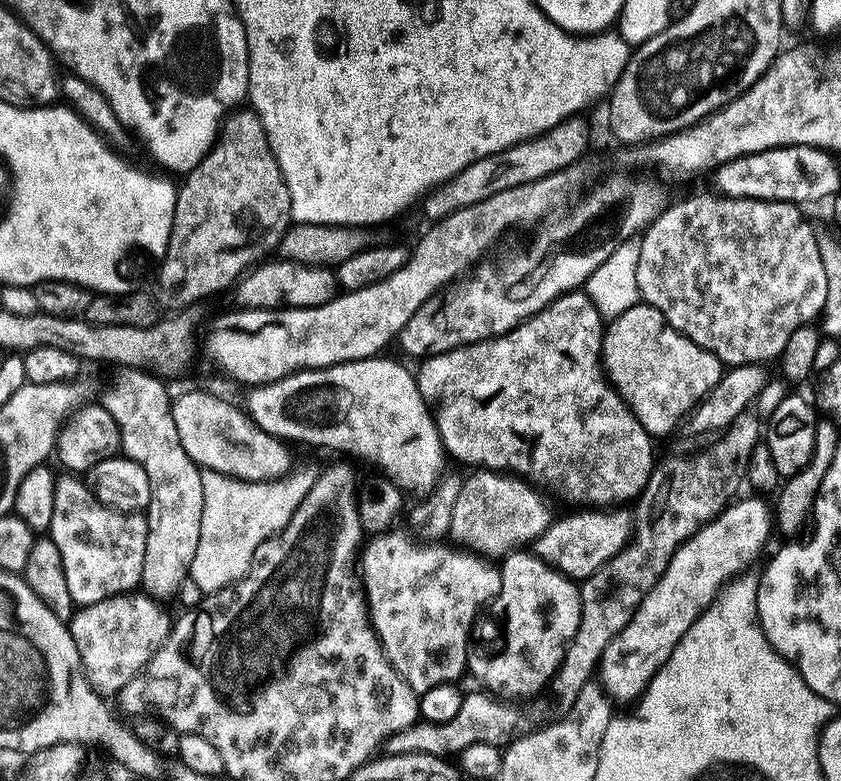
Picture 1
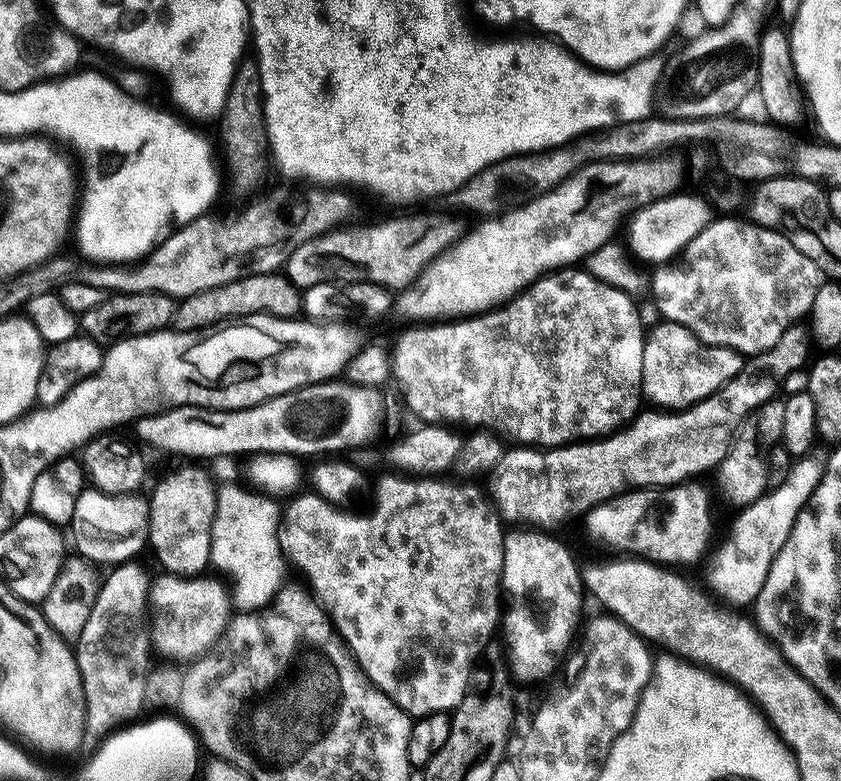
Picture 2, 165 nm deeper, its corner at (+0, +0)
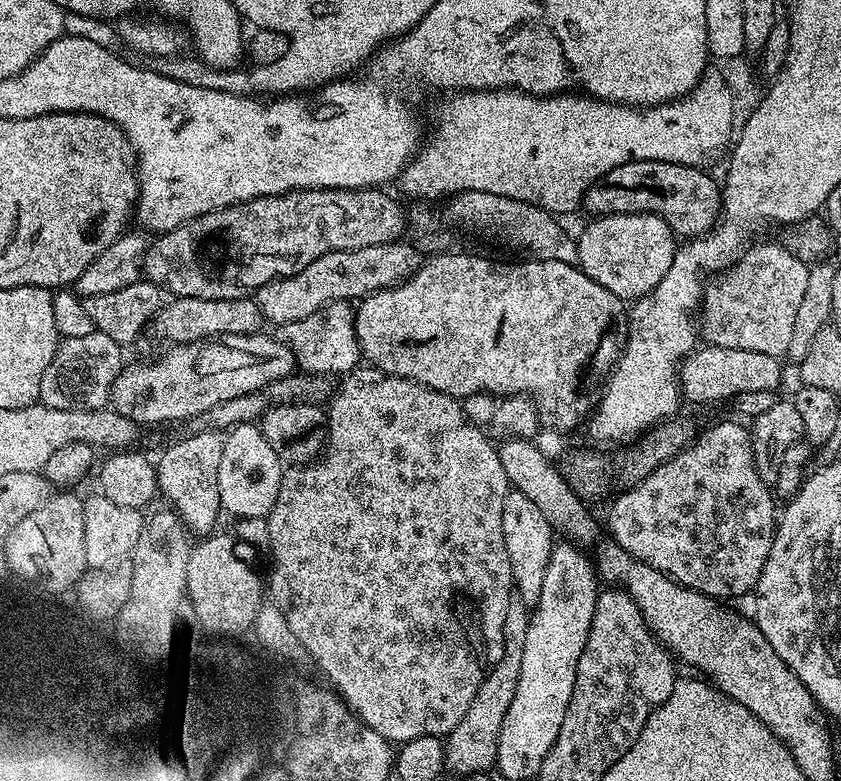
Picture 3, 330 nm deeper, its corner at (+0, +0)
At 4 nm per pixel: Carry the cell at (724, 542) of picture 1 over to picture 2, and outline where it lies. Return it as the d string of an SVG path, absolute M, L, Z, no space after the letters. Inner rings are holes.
M797 459L789 468L783 482L765 491L753 504L739 509L728 528L728 540L722 541L716 549L711 549L707 557L708 569L704 572L705 578L708 579L707 591L713 597L721 596L725 605L736 610L744 610L742 608L747 604L748 607L755 605L778 550L786 546L786 538L790 538L790 530L800 509L808 507L808 500L814 494L820 476L824 473L824 464L812 459Z

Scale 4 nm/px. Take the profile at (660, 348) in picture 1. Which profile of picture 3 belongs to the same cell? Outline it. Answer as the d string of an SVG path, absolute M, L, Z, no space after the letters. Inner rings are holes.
M717 344L697 346L683 357L679 365L678 387L685 401L693 400L696 404L708 404L711 400L722 400L726 396L733 398L743 391L776 392L780 384L780 363L777 357L758 354L754 350L734 350Z

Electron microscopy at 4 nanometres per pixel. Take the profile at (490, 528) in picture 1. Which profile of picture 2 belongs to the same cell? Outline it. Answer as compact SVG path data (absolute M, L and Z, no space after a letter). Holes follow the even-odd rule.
M797 322L788 327L786 334L782 334L782 338L774 342L770 350L745 359L744 369L734 374L734 378L730 378L726 386L714 390L714 394L710 394L702 402L679 410L641 411L631 424L620 431L587 442L543 450L531 446L509 447L490 471L492 481L489 482L487 491L490 493L495 511L501 521L508 523L509 520L512 526L531 526L536 530L548 530L551 529L551 524L562 523L568 515L583 517L591 508L613 500L623 492L675 486L693 478L700 478L703 472L711 473L728 455L732 437L736 435L744 419L781 391L788 374L803 369L809 363L808 348L810 349L810 333L803 323Z

